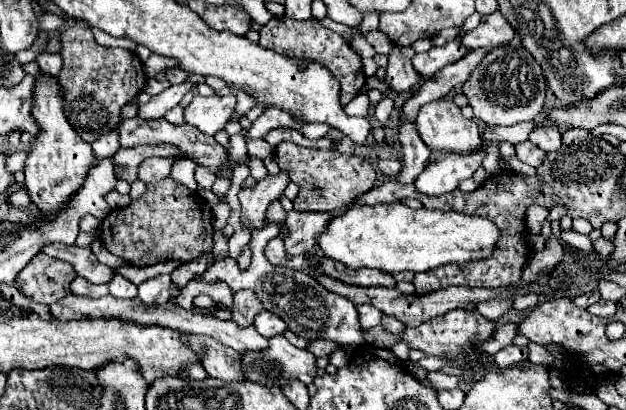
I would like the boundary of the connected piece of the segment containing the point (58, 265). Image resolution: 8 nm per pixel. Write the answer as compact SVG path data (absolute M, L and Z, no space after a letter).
M38 253L18 275L16 287L32 301L52 305L70 295L70 283L76 271L68 261Z

